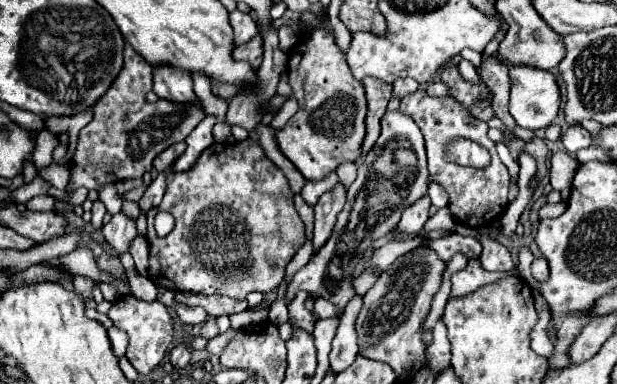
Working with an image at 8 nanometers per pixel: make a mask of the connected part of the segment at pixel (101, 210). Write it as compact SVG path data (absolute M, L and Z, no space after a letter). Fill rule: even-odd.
M97 200L93 202L91 209L92 219L91 224L95 229L101 229L103 227L103 217L106 214L107 210L102 201Z

